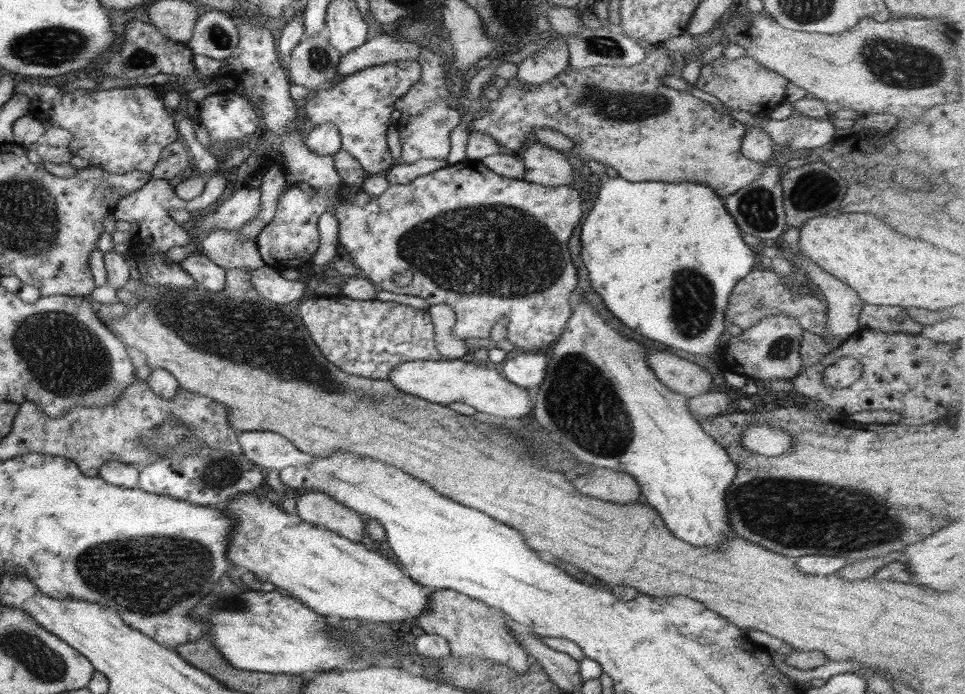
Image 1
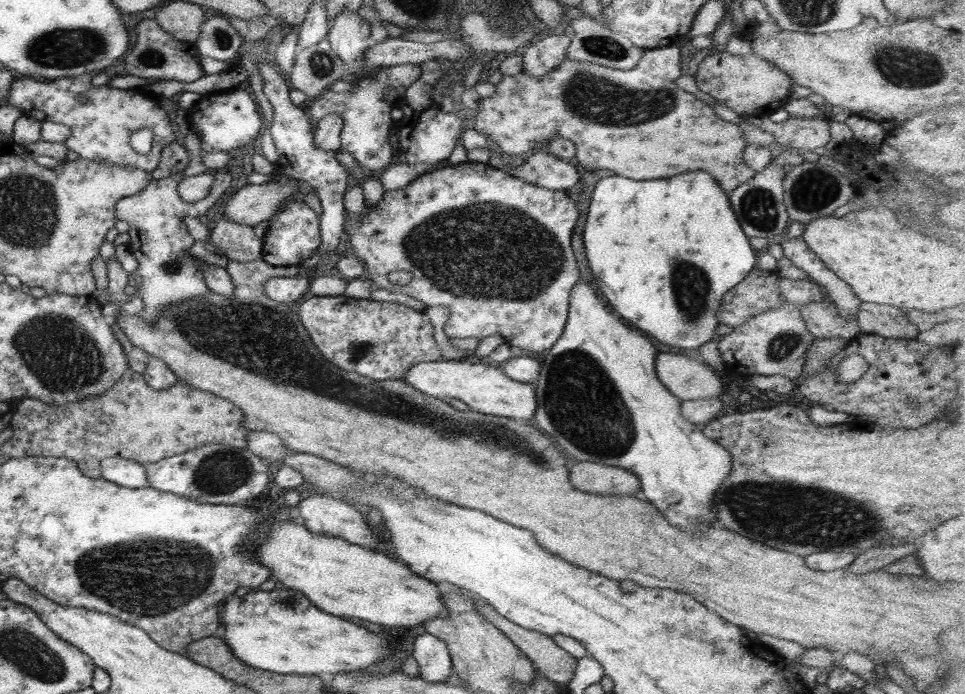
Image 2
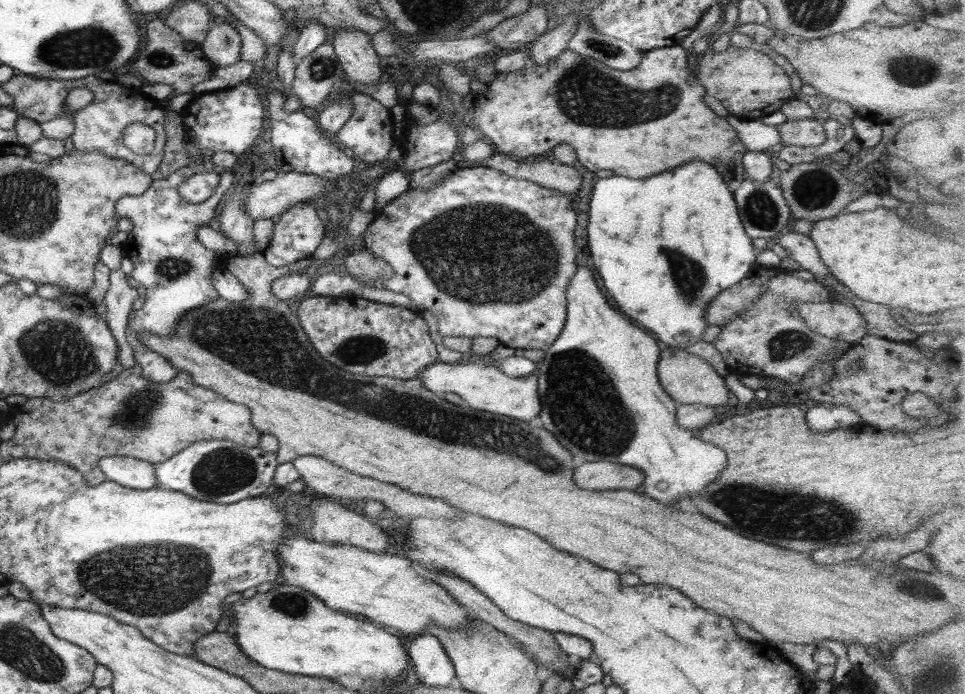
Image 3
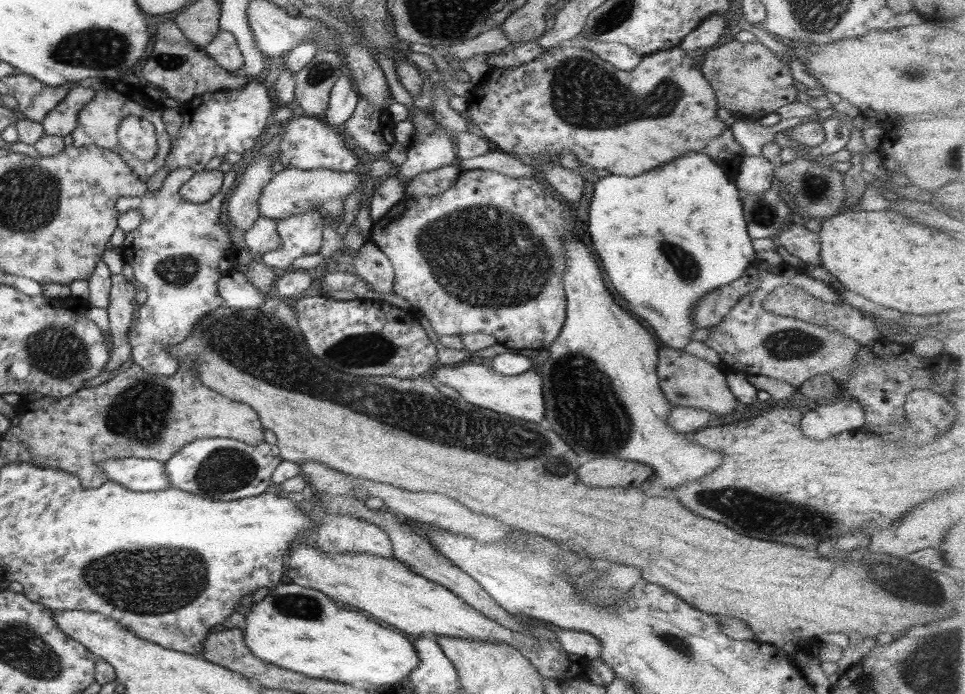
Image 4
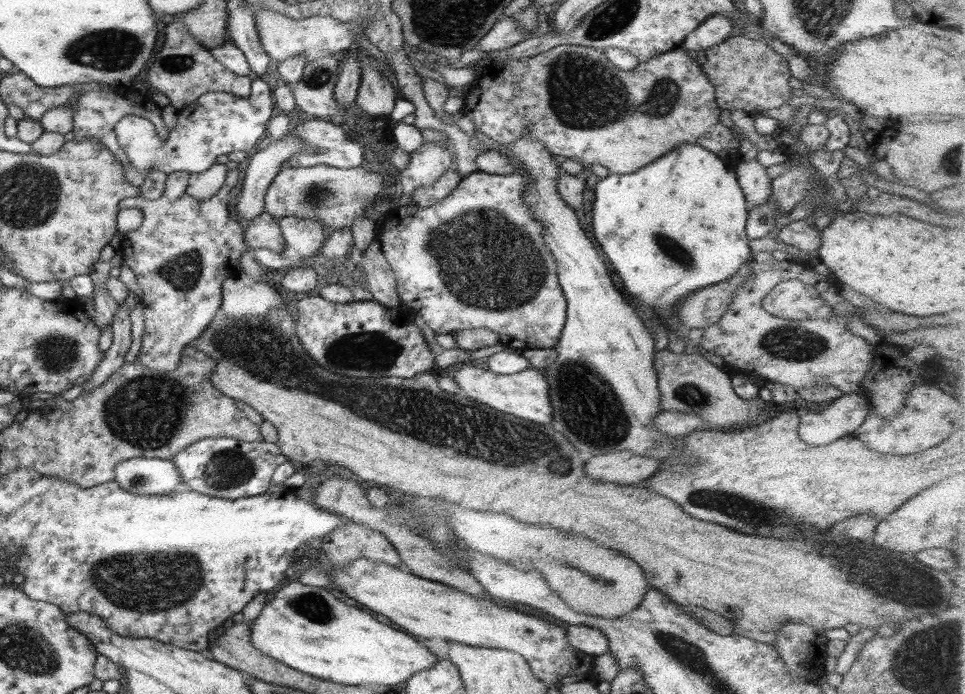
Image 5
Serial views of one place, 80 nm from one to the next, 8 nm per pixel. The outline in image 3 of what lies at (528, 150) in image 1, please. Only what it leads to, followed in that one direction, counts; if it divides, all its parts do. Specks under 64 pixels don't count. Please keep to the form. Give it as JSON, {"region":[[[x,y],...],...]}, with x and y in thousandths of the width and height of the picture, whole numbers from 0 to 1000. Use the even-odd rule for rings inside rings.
{"region":[[[512,218],[507,228],[499,232],[478,229],[474,233],[475,241],[490,241],[493,238],[515,244],[531,256],[548,259],[560,268],[578,274],[578,277],[588,282],[593,282],[593,280],[599,277],[604,258],[603,252],[594,239],[578,235],[576,231],[535,232],[524,225],[524,222],[517,222],[515,218]]]}

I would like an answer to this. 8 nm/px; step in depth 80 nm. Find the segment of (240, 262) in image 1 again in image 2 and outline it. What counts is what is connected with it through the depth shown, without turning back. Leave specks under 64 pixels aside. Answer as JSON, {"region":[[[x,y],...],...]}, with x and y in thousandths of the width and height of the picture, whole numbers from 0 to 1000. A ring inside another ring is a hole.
{"region":[[[233,304],[218,326],[218,334],[217,347],[236,376],[261,378],[272,372],[273,346],[265,340],[262,327],[240,320]]]}

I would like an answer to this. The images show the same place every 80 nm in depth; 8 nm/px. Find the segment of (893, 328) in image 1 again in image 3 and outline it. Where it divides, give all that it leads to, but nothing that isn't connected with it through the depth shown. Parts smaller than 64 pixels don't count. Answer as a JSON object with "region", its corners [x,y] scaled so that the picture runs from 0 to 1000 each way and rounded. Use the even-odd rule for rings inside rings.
{"region":[[[891,429],[883,431],[883,438],[897,461],[897,478],[899,478],[899,483],[921,487],[923,491],[928,493],[947,493],[951,486],[943,474],[931,467],[924,457],[925,447],[922,447],[922,444],[891,432]]]}

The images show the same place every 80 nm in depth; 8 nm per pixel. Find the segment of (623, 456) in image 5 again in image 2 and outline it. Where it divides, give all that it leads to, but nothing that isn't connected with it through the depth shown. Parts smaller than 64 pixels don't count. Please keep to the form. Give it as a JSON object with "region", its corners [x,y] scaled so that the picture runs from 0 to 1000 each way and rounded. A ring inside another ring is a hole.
{"region":[[[597,664],[590,680],[591,696],[595,703],[611,712],[658,713],[662,712],[663,690],[655,680],[626,669]]]}

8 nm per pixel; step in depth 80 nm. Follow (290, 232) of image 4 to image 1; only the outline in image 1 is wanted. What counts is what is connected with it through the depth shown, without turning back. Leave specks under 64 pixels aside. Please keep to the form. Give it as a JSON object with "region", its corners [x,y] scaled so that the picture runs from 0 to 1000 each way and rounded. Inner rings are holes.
{"region":[[[301,269],[289,282],[285,314],[264,341],[272,375],[283,388],[311,386],[321,378],[331,356],[330,313],[339,304],[341,288],[336,272],[326,272],[324,284],[311,269]]]}

